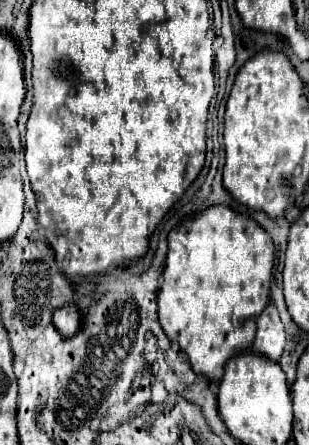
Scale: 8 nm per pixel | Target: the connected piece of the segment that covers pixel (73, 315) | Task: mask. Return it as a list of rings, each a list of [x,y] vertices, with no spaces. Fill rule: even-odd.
[[[71,304],[71,306],[63,306],[63,308],[57,308],[55,314],[53,314],[53,326],[57,328],[57,332],[61,336],[75,336],[77,330],[81,328],[81,310]]]

